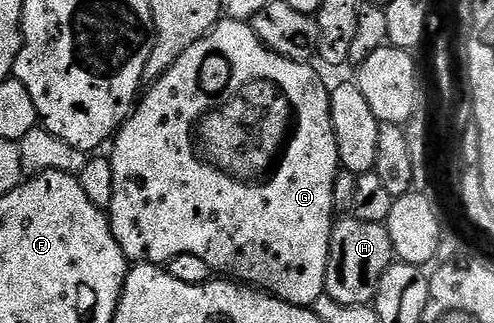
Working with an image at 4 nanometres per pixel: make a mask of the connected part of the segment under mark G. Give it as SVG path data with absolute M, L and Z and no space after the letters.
M225 17L216 23L206 36L202 36L161 78L143 91L124 125L116 131L111 143L110 161L114 174L114 200L110 207L112 231L132 264L167 264L174 256L189 254L206 260L217 275L228 280L247 284L257 291L280 298L291 306L315 307L319 298L325 297L326 264L330 252L330 236L334 225L334 180L341 169L334 128L330 120L329 87L320 83L318 75L307 62L295 62L273 52L260 41L248 22Z

